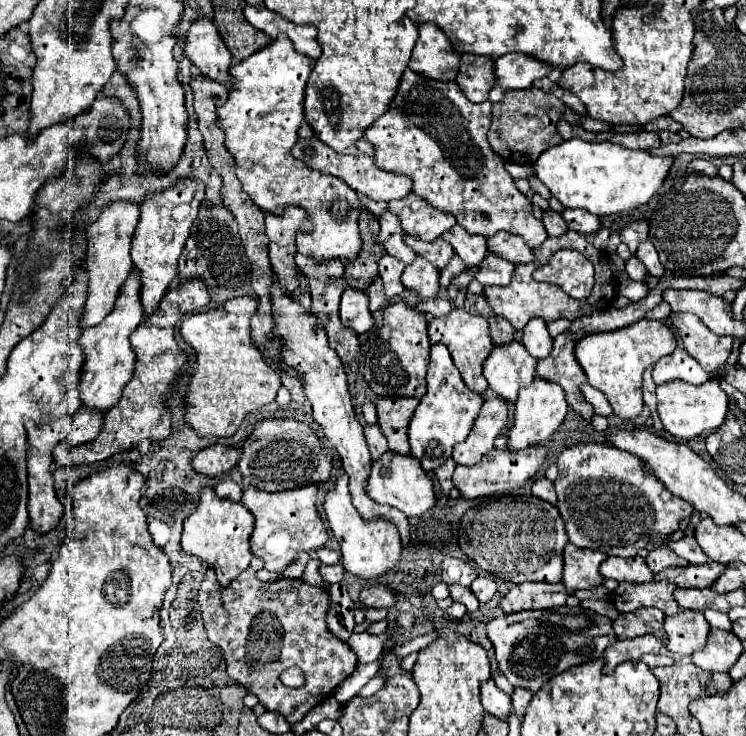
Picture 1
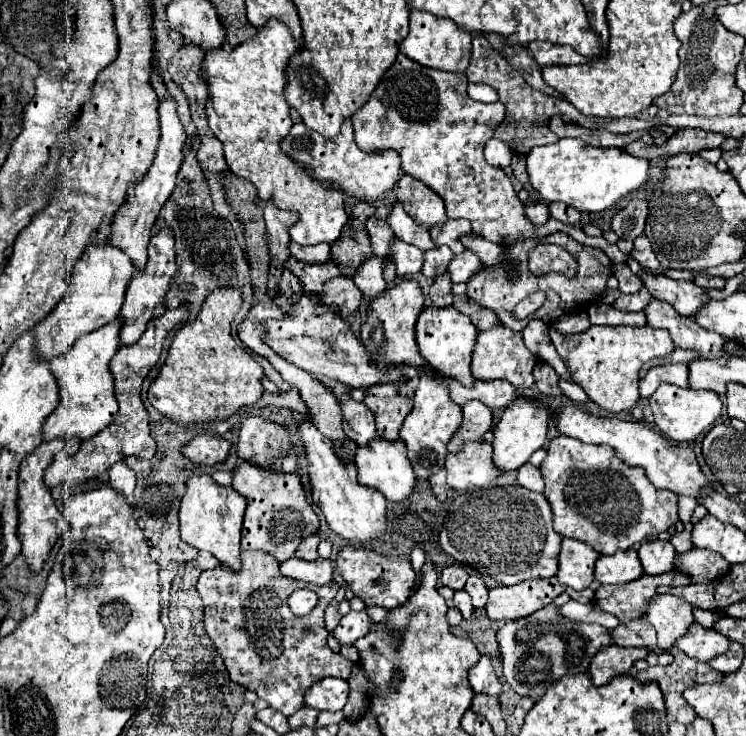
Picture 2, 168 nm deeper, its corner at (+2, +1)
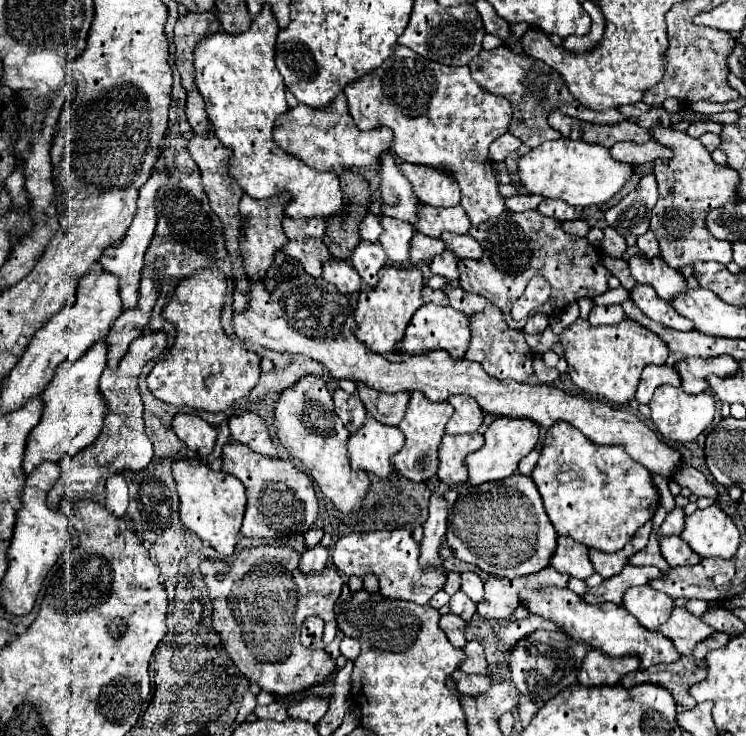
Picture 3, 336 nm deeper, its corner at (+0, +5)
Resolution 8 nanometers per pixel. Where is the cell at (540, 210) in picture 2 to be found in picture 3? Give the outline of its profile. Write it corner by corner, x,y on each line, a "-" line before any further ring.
516,195
516,197
504,199
504,201
506,201
506,207
510,211
522,213
522,211
528,211
528,209
536,209
538,203
542,203
542,197
538,197
538,195

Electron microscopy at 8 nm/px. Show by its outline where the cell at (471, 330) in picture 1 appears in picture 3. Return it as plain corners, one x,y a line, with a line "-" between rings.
424,303
414,317
410,319
408,327
406,327
406,335
404,341
398,345
404,353
410,355
426,355
426,351
434,351
434,349
444,349
448,351
454,359
462,359
466,353
466,347
470,343
470,327
468,327
468,317
452,307
440,307
434,303

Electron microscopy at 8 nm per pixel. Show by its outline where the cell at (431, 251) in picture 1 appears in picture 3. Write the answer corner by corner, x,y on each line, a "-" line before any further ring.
390,153
382,155
382,169
380,169
380,189
382,189
382,213
394,219
408,221
414,231
418,223
418,207
420,201
416,199
410,181
398,169
394,157

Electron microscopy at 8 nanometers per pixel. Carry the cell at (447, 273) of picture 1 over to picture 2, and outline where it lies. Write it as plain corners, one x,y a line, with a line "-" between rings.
436,247
432,251
424,251
424,265
422,265
422,273
430,279
434,279
436,275
444,273
444,267
448,267
448,259
452,259
452,251
448,251
448,247

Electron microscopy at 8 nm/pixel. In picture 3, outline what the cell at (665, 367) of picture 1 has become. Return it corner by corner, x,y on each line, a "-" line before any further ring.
646,365
638,383
638,391
636,391
636,401
638,403
650,403
652,393
656,387
660,385
674,385
680,387
682,379
678,375
678,371
674,371
674,367
668,365

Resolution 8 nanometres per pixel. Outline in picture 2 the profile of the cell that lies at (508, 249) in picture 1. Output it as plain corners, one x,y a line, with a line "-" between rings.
464,235
460,239
460,243
478,255
478,259
486,265
486,267
492,267
496,263
500,263
500,255
504,253
504,249
498,245
498,243
488,243
486,239
480,239
480,235

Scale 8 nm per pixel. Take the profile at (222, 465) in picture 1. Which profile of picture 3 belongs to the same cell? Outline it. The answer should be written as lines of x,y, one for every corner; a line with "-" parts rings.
178,413
172,421
172,429
188,449
200,455
210,455
214,451
218,431
196,413

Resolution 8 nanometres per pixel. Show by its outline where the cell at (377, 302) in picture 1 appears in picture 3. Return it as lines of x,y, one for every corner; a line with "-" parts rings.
360,241
360,245
354,249
350,263
362,277
362,281
368,287
376,287
378,283
378,271
386,265
386,253
380,243
370,243
370,241

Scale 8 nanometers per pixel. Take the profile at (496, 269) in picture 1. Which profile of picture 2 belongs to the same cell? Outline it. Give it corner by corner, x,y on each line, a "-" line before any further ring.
464,251
464,253
452,257
446,273
452,283
466,283
470,279
472,271
478,271
480,267
484,267
484,265
480,265
480,259
476,259
476,255
472,255
472,253

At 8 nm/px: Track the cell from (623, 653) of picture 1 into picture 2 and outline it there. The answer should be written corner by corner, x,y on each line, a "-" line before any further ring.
608,645
602,651
598,651
596,657
592,657
588,675
596,687
610,683
614,677
628,673
634,665
634,661
644,659
648,655
648,649
640,647
618,647

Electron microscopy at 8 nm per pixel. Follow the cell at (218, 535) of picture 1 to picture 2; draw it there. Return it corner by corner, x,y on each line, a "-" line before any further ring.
192,475
186,481
186,493
180,503
180,537
200,549
212,553
222,565
240,569
240,531
246,511
246,497
236,493
232,487
218,485
212,475

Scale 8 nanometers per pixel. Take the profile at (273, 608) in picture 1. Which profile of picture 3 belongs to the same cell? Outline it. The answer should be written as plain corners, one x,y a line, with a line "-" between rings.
260,545
244,549
236,561
222,561
222,559
204,559
200,565
202,579
208,589
208,597
214,605
212,613
212,627
220,635
220,641
224,649
228,651
234,665
240,669
240,673
250,681
260,685
264,691
276,695
276,697
294,697
300,691
310,689
312,685
318,685
326,675
336,671
336,659
328,655
324,649
308,649
300,643
300,625
306,617
318,615
324,619
324,637
322,643
330,643
336,635
336,623
334,623
334,605
340,597
340,591
344,587
344,579
336,569
326,567
324,571
316,573
314,577
304,577
298,571
300,553
290,549
288,545

